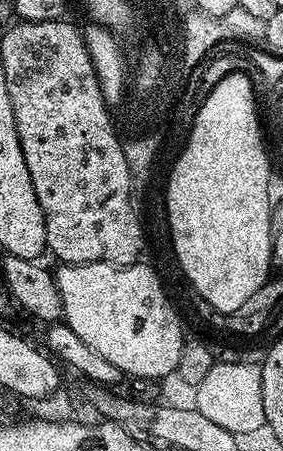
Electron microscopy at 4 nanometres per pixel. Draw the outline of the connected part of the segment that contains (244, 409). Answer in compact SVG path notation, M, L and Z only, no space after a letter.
M217 361L209 369L208 376L201 385L194 388L193 405L195 409L213 424L220 425L232 435L248 433L266 424L264 395L261 393L263 370L260 364L239 361Z

